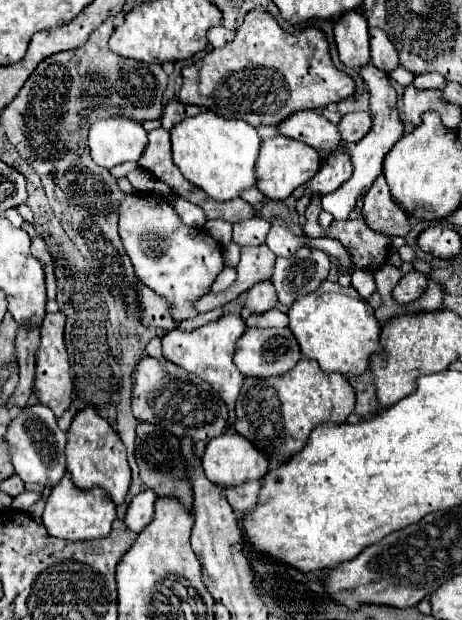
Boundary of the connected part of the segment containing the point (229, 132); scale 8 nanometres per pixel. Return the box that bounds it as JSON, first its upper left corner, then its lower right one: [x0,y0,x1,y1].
[171,110,261,202]

